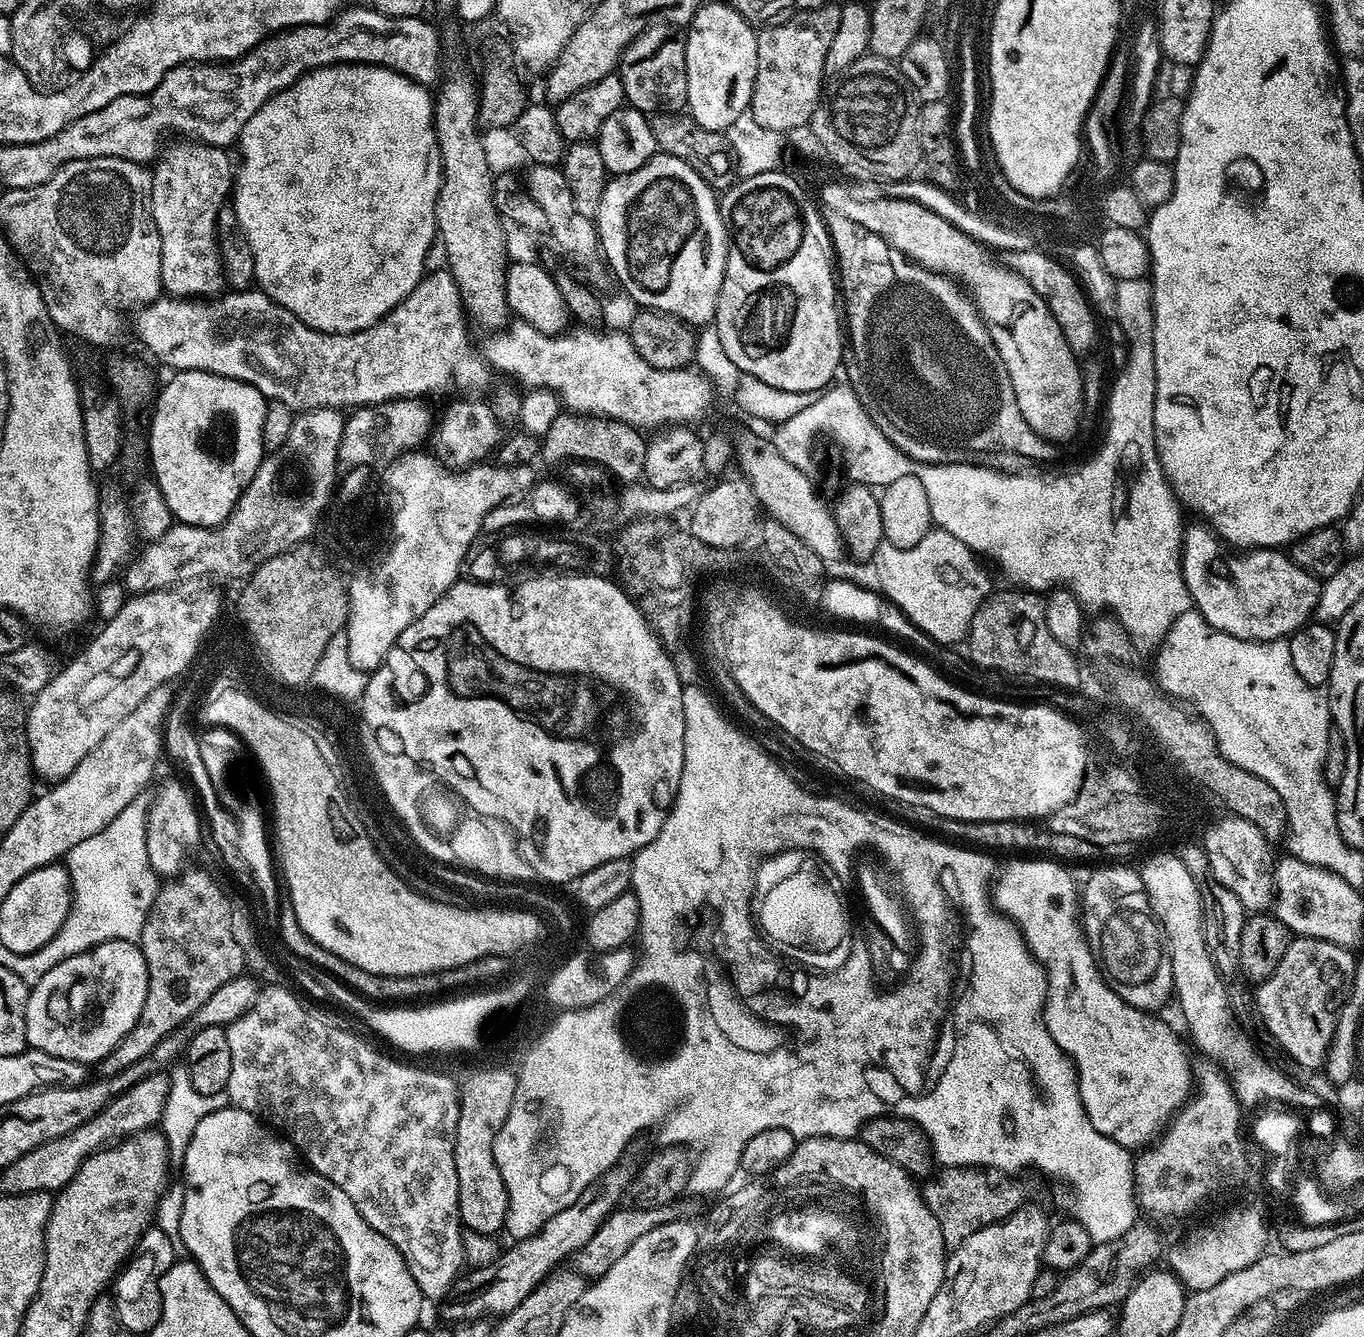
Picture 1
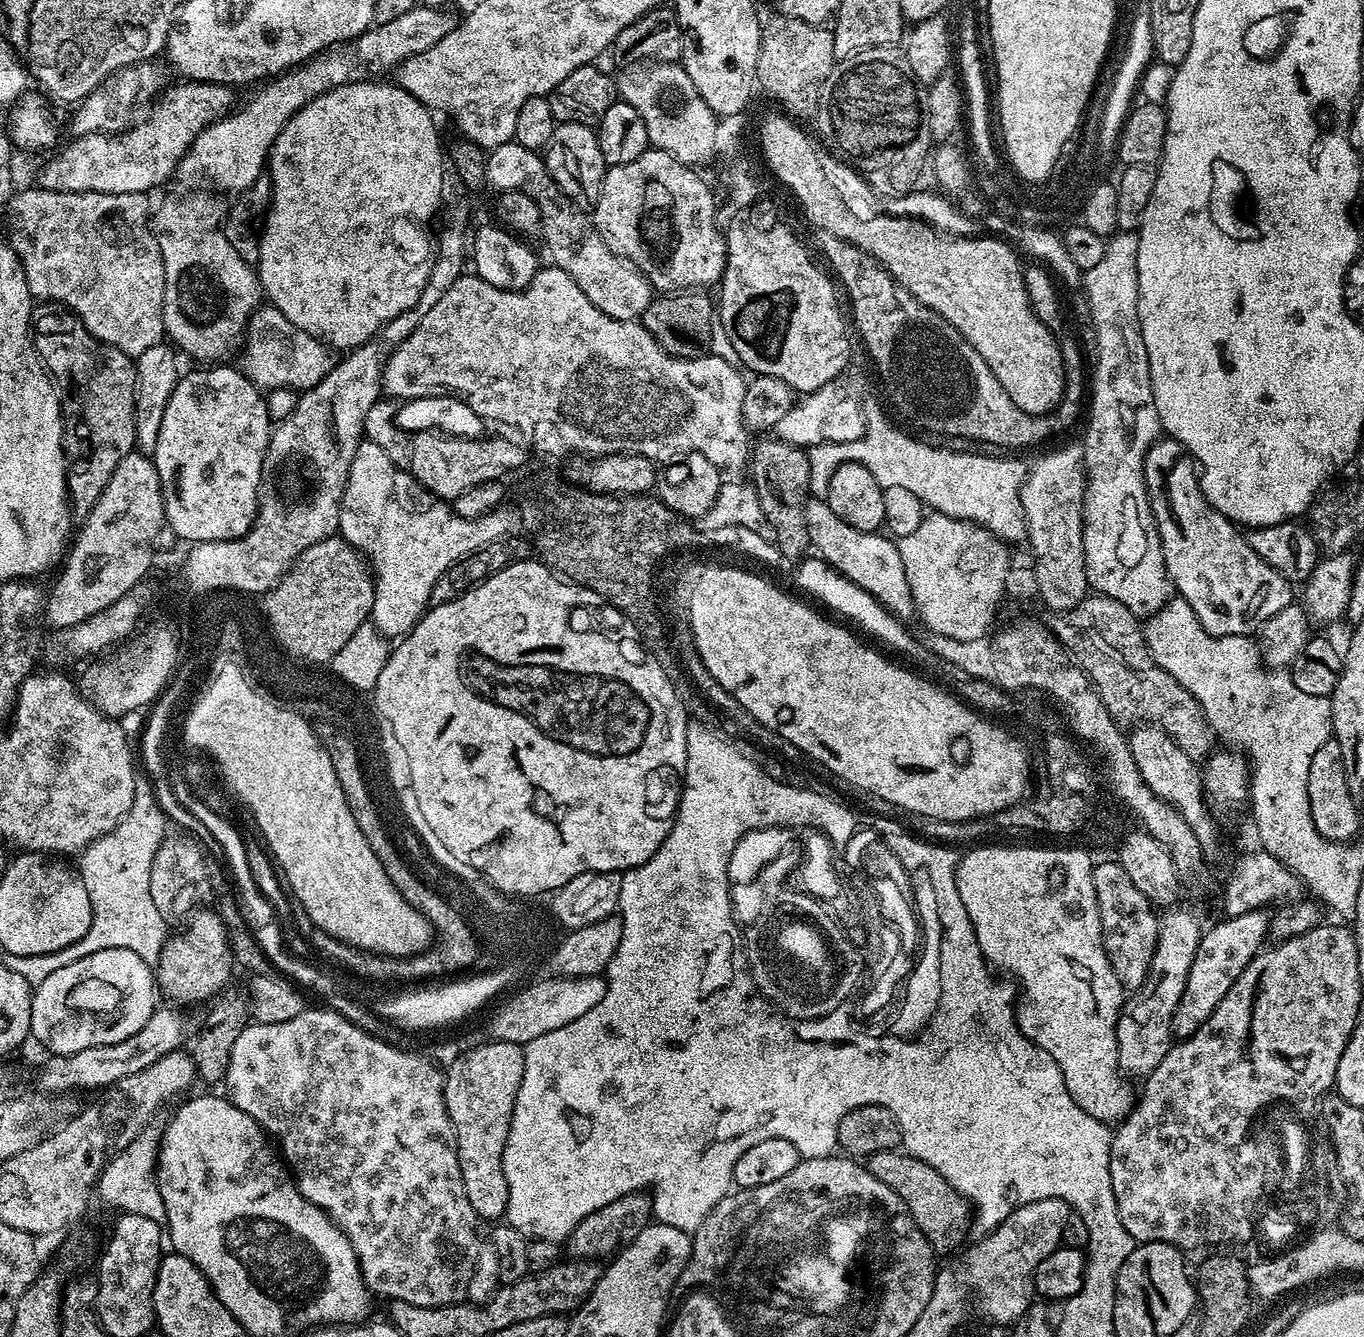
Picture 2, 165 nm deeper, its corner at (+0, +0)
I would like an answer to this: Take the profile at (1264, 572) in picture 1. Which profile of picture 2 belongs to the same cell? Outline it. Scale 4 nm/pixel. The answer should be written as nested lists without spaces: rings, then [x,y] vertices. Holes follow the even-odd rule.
[[[1161,438],[1150,446],[1144,459],[1144,485],[1148,491],[1148,505],[1156,519],[1160,549],[1172,587],[1179,599],[1185,600],[1190,610],[1194,610],[1196,620],[1211,636],[1251,637],[1259,633],[1260,627],[1274,618],[1278,610],[1293,603],[1293,585],[1290,581],[1278,574],[1274,566],[1262,562],[1262,558],[1254,554],[1254,550],[1248,545],[1247,535],[1204,497],[1198,465],[1177,440]]]

